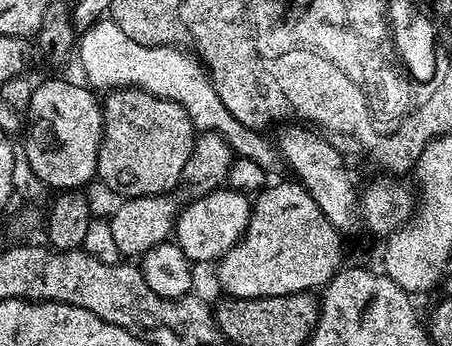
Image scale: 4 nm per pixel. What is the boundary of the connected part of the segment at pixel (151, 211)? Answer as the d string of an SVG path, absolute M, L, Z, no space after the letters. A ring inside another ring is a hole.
M200 133L193 144L189 161L181 172L181 180L174 190L162 195L161 200L129 198L120 201L120 206L109 216L113 242L117 244L120 255L124 259L135 260L149 252L149 248L168 241L172 237L179 211L193 200L209 196L209 192L220 189L226 183L232 161L233 155L229 144L225 144L221 136Z

